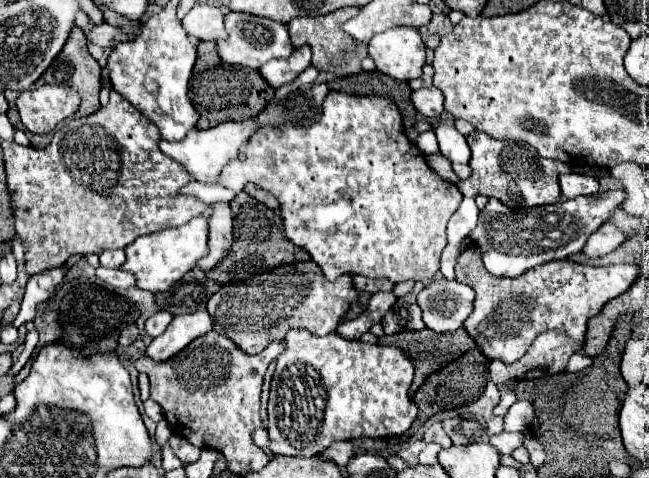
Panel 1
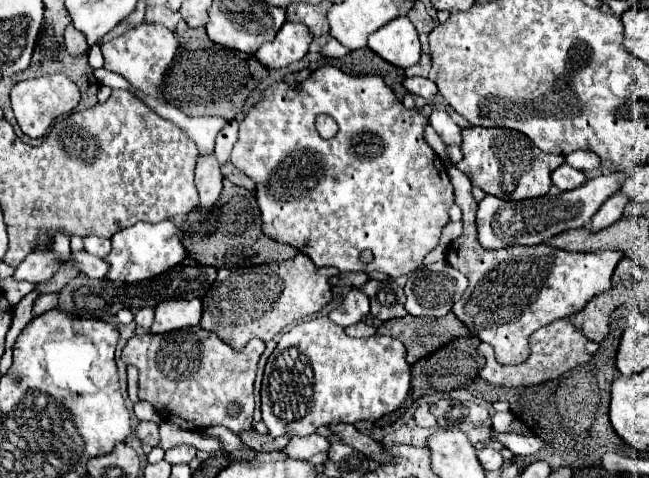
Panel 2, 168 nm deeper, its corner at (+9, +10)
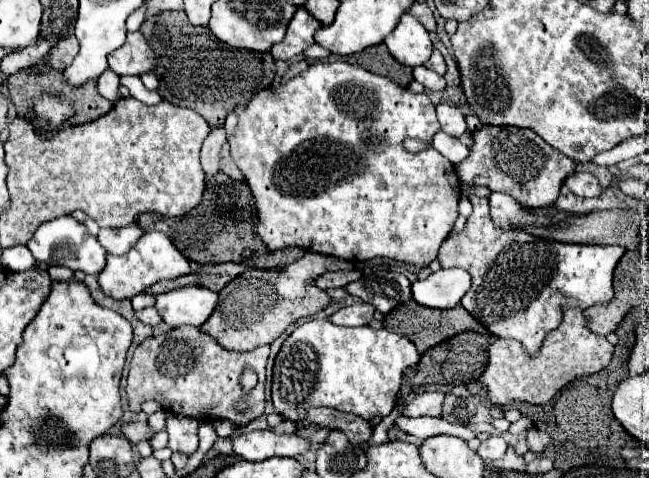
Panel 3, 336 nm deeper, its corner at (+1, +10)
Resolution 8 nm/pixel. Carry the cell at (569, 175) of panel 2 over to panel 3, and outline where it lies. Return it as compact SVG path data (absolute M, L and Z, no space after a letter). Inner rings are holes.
M574 172L570 174L564 184L568 186L568 190L576 196L598 196L602 192L600 184L598 184L598 178L588 174L588 172Z

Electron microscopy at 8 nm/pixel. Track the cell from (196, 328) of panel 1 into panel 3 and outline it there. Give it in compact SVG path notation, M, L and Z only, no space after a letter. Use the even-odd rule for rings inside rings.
M186 286L156 296L156 310L170 328L178 328L184 324L202 326L210 318L216 302L216 292L204 290L200 286Z

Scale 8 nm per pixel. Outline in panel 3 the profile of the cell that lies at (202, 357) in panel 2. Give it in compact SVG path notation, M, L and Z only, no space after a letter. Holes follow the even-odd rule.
M180 326L174 328L166 334L160 336L150 336L142 344L136 346L134 356L130 360L130 370L128 370L128 384L126 384L126 394L130 400L132 410L140 410L140 404L146 400L156 400L166 412L180 414L186 418L196 418L202 422L214 422L214 420L230 420L232 424L246 426L254 418L258 418L264 412L264 368L266 360L270 354L270 346L258 346L250 352L232 352L222 348L212 336L200 332L196 326ZM244 370L252 370L258 374L258 384L250 390L248 394L248 404L250 408L246 414L236 414L234 412L234 402L242 396L242 384L240 378Z

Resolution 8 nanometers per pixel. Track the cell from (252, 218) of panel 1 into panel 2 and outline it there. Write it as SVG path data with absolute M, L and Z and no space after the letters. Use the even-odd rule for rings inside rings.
M224 180L224 188L216 208L214 210L194 208L180 224L180 230L182 230L182 244L190 254L190 258L214 268L240 268L240 266L282 262L298 254L294 246L280 244L264 236L260 208L256 204L254 192L240 188L228 180Z

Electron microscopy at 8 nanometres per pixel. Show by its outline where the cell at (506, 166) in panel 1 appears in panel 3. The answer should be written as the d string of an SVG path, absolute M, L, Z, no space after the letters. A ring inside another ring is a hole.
M482 126L472 134L474 146L470 156L456 166L462 182L486 186L492 192L510 194L516 202L528 208L552 206L560 194L560 186L568 174L574 172L576 162L548 146L536 132L512 126Z

